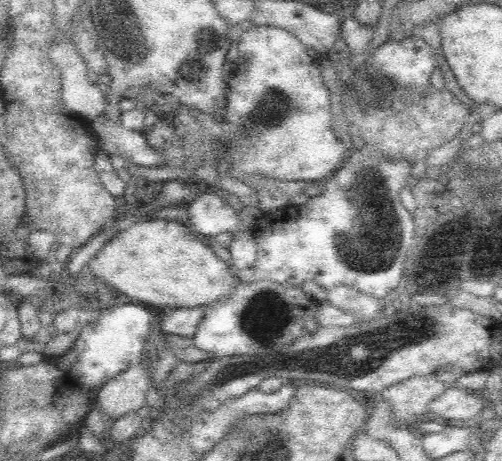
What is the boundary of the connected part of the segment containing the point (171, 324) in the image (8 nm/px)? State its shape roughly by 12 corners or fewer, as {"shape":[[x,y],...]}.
{"shape":[[206,306],[172,308],[158,320],[162,334],[194,338]]}

